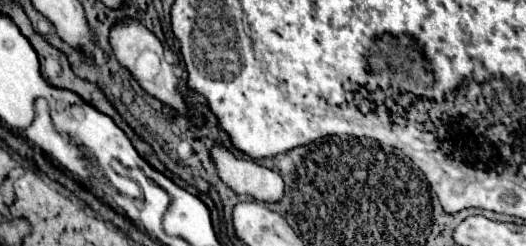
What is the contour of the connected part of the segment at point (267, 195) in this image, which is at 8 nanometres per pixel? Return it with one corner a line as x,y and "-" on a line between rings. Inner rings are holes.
222,143
210,149
212,163
218,177
238,195
250,195
258,201
280,201
284,195
284,181
278,171
260,165
254,159
240,159

